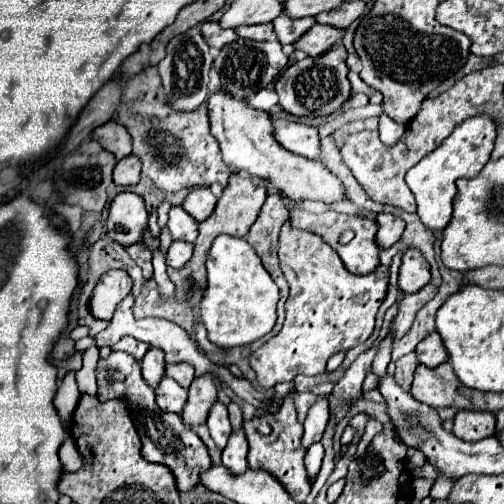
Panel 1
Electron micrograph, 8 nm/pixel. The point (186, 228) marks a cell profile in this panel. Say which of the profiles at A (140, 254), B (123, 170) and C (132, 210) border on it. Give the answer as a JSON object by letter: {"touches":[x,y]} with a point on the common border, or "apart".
{"A":"apart","B":"apart","C":"apart"}

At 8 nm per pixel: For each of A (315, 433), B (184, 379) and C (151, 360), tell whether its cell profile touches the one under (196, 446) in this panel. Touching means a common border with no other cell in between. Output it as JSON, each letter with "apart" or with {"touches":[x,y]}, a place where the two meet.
{"A":"apart","B":"apart","C":{"touches":[143,378]}}

